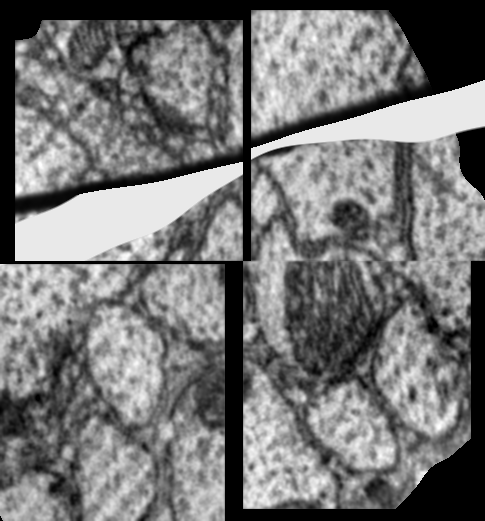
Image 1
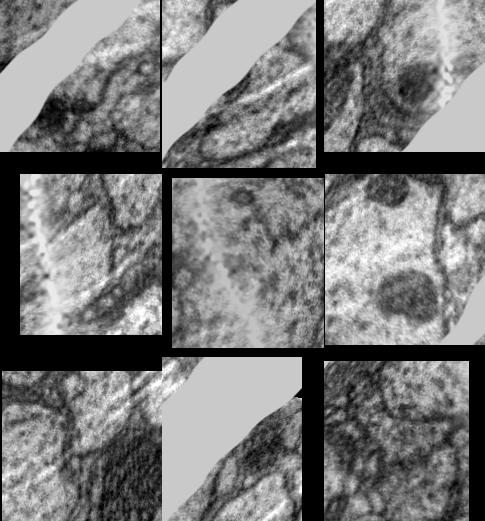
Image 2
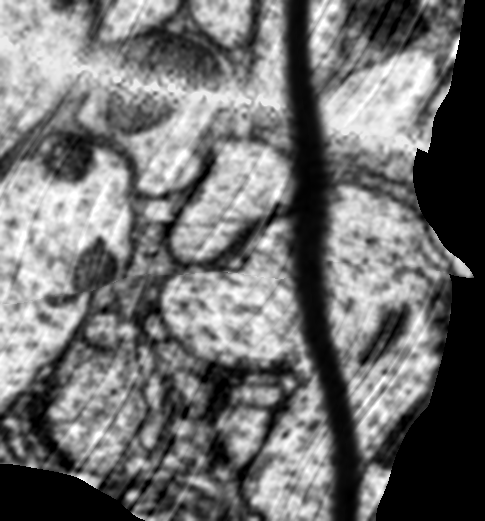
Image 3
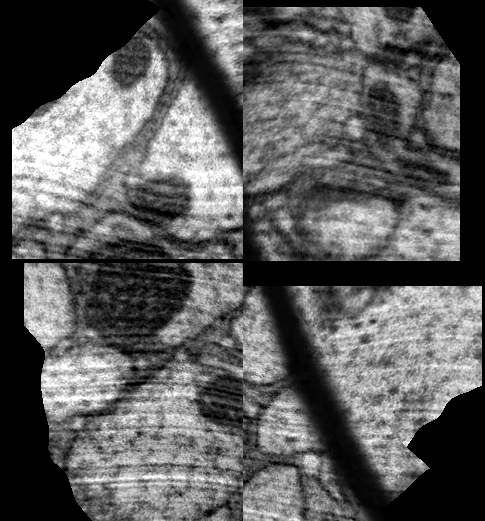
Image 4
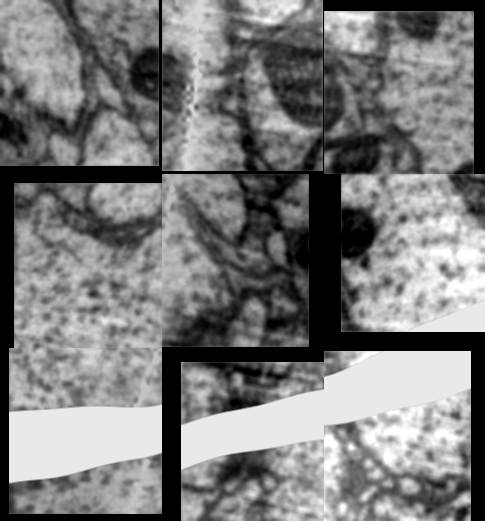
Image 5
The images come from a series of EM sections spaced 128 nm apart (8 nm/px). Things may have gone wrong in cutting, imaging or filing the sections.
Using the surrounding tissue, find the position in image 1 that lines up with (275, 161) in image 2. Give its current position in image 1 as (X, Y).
(178, 253)

